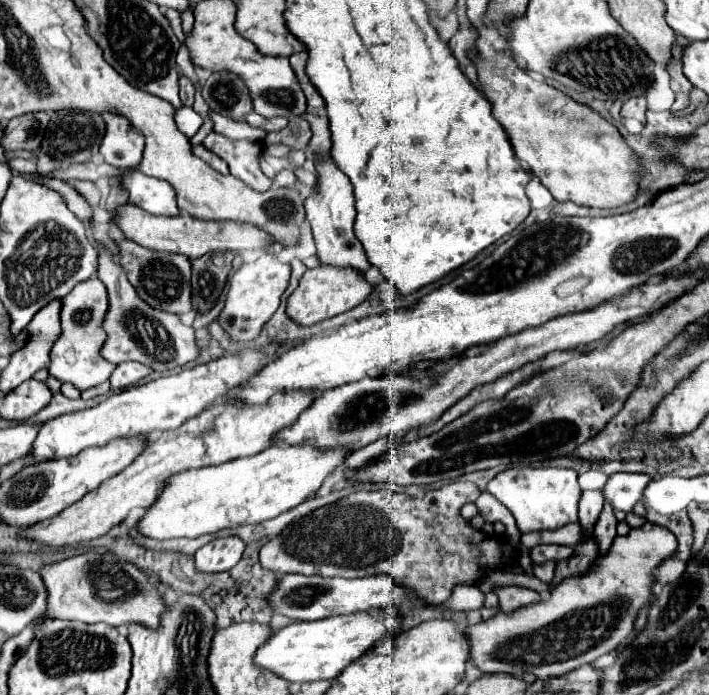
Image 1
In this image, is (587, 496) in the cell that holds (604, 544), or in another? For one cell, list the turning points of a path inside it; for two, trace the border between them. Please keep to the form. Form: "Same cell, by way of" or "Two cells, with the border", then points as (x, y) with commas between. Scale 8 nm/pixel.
Two cells, with the border (593, 536), (594, 525), (596, 524), (596, 521), (598, 520), (600, 513), (602, 512), (605, 501)

